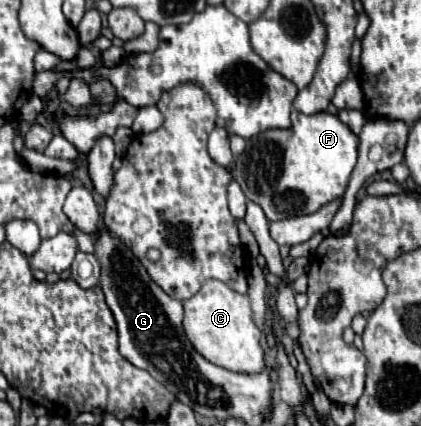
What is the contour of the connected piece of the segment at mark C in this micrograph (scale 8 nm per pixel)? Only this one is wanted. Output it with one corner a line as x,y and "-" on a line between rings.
210,279
208,283
204,283
204,287
192,299
184,301
184,331
190,339
190,343
194,345
194,349
214,365
220,365
230,371
242,371
242,373
258,373
264,369
264,351
260,347
262,333
254,323
250,299
246,295
236,293
222,281

